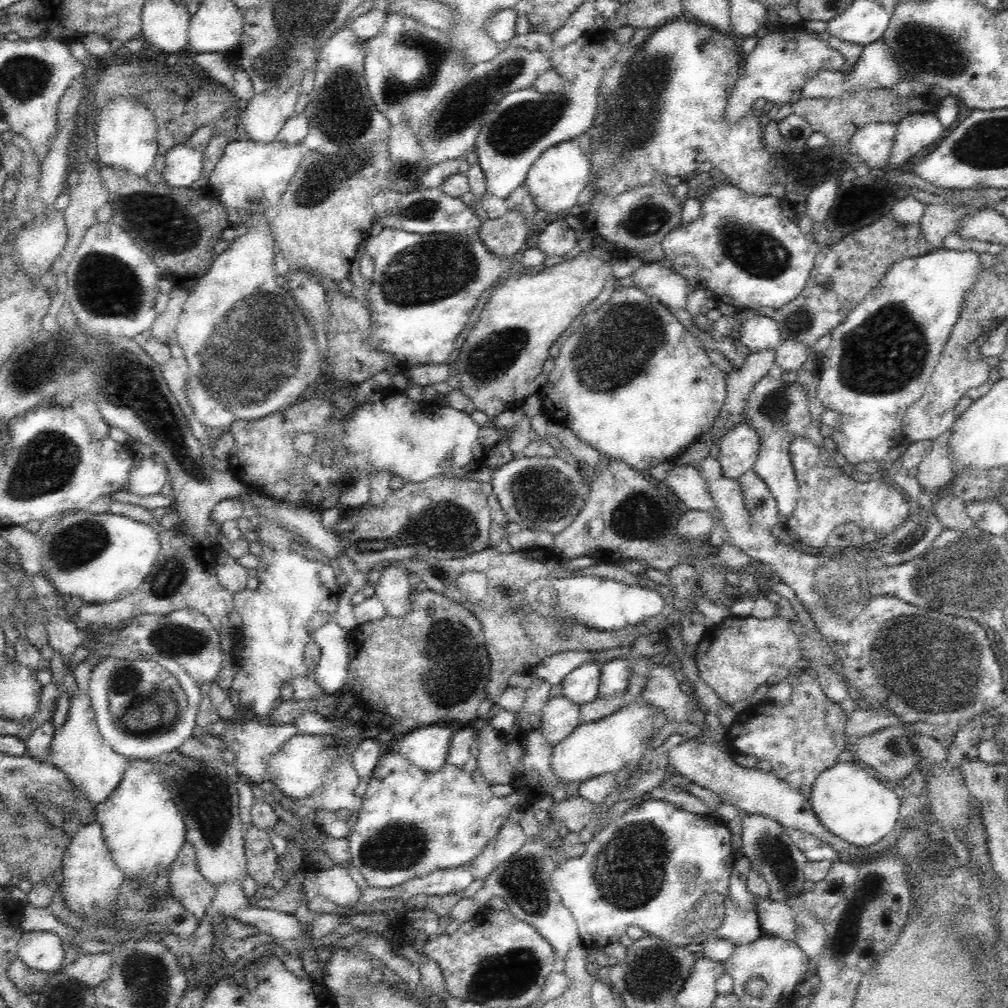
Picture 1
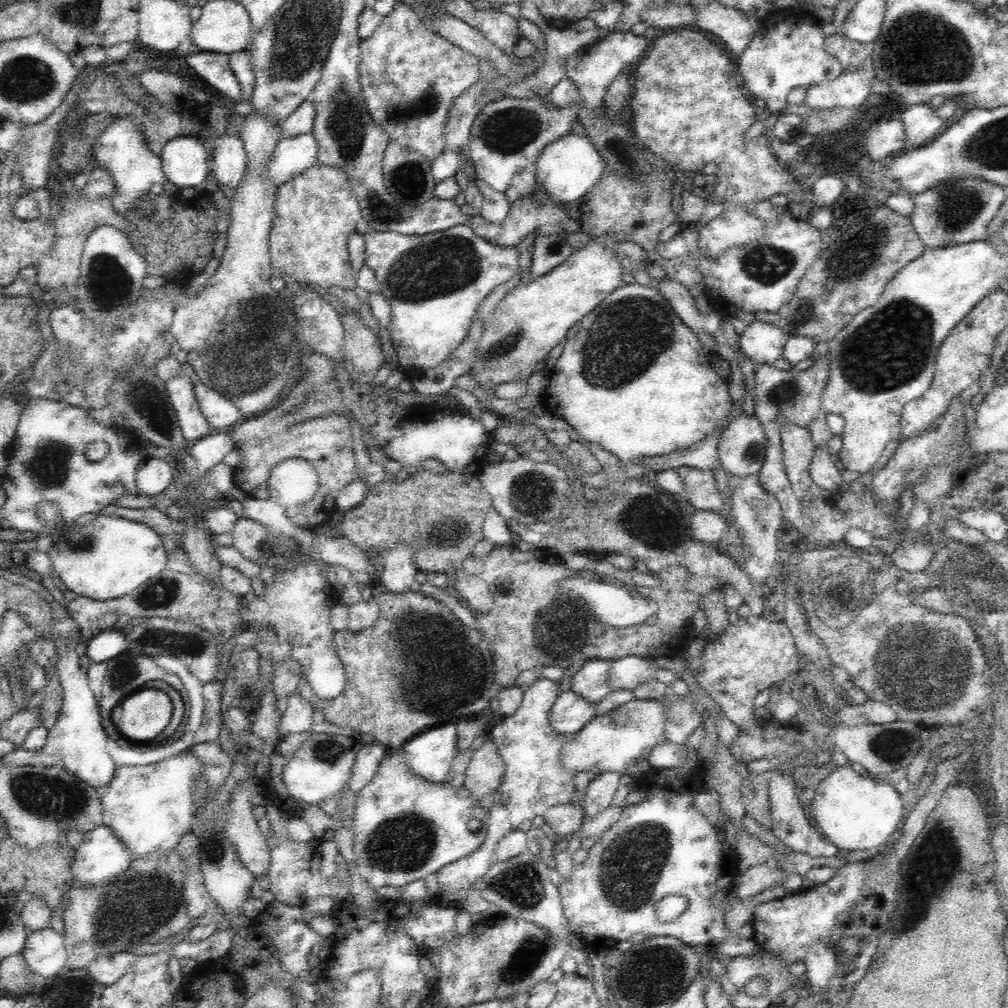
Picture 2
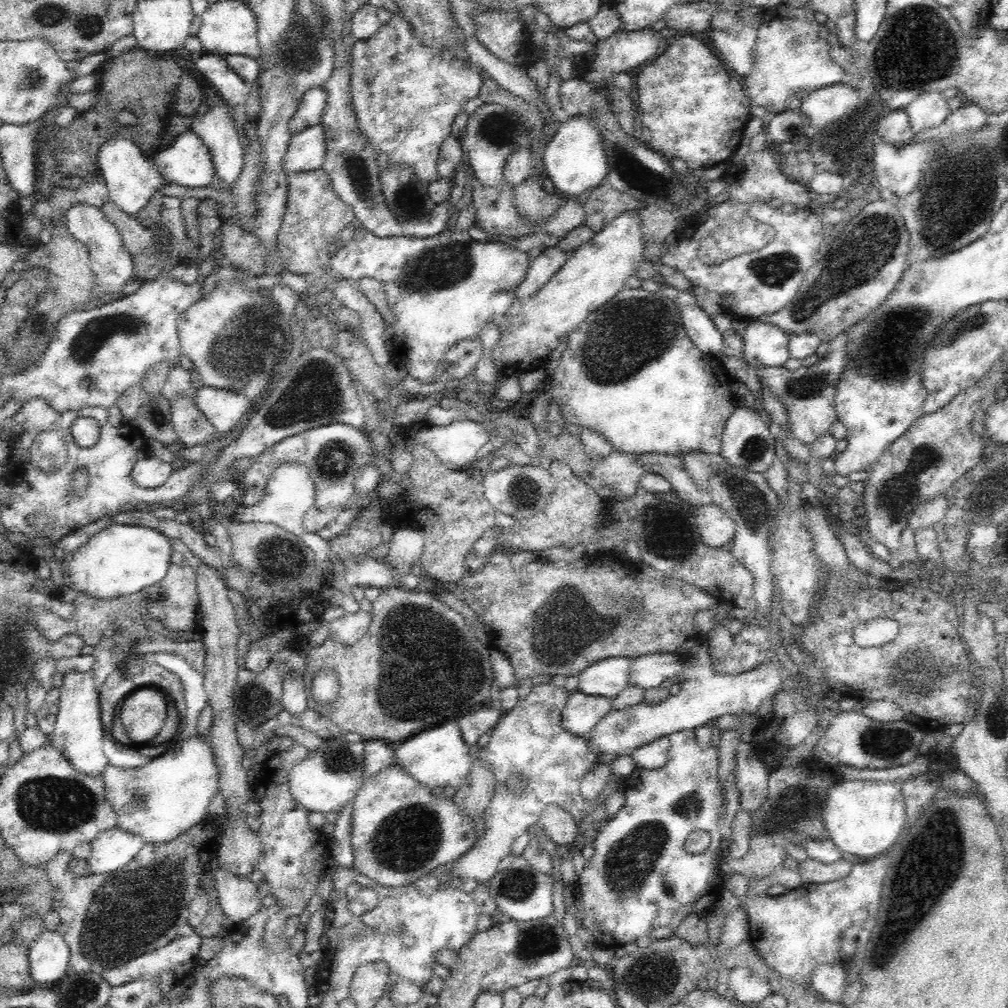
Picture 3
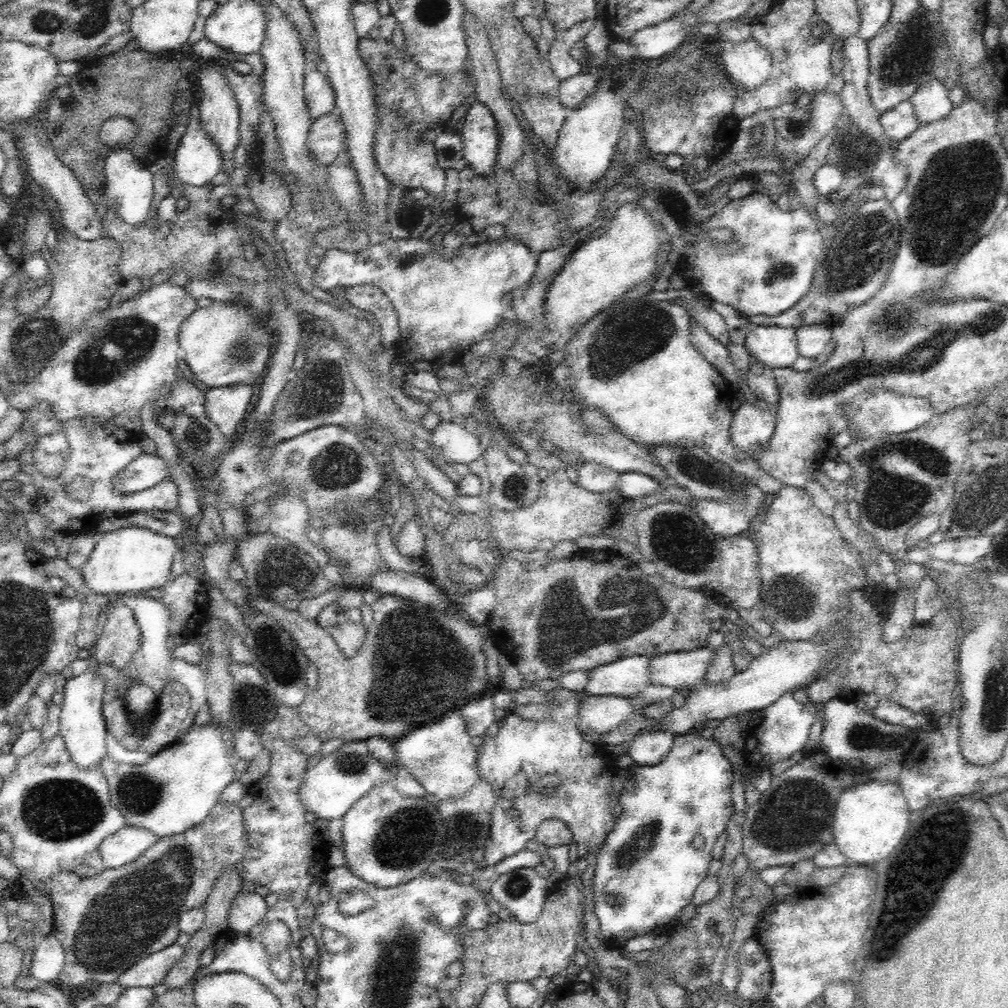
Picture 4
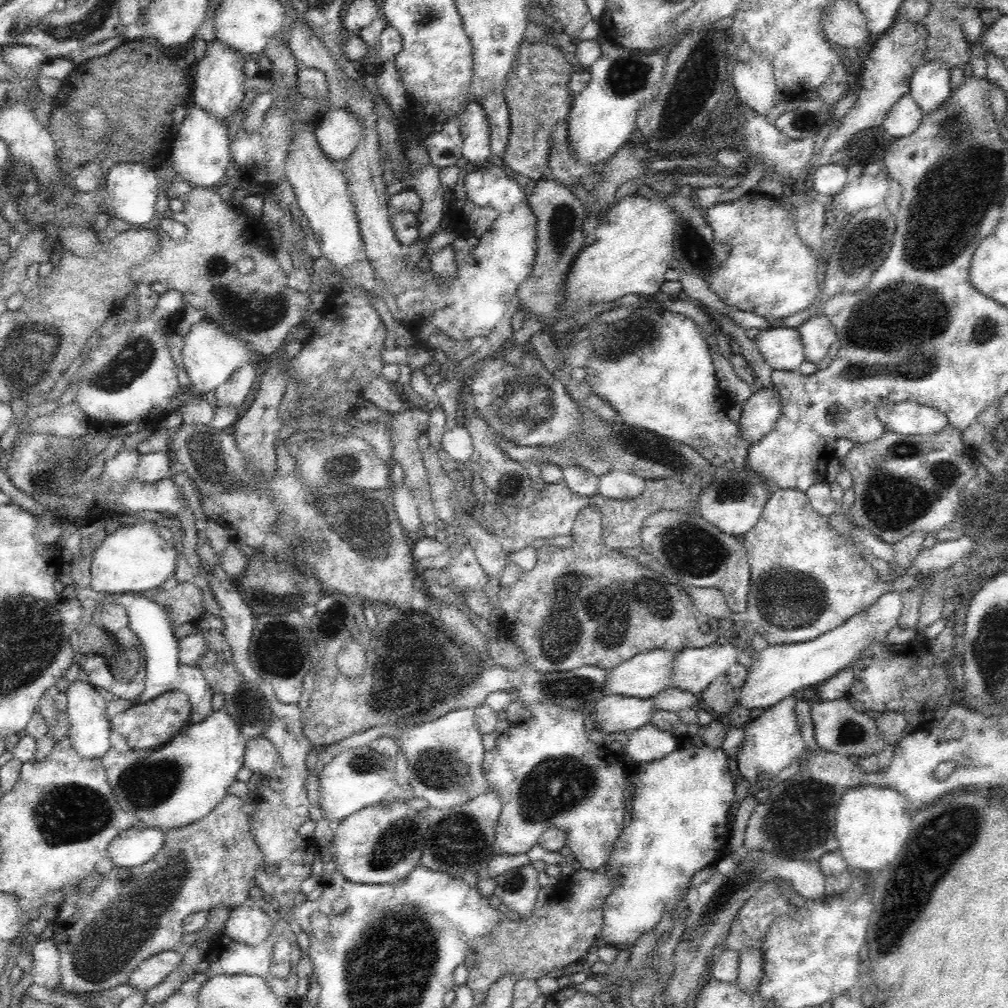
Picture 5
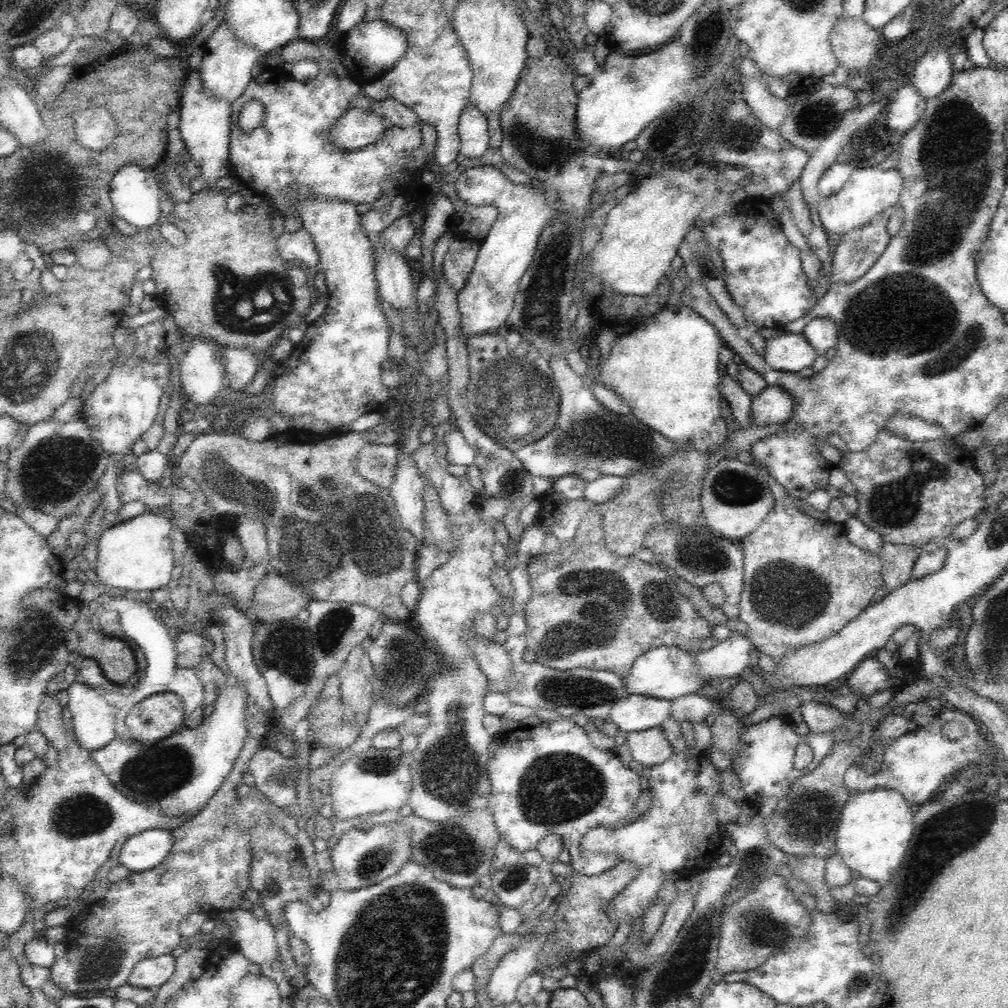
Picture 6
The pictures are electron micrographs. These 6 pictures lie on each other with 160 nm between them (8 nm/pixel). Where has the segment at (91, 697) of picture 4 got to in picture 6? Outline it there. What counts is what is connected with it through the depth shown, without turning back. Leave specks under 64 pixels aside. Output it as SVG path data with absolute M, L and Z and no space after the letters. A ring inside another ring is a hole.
M78 683L67 689L70 700L68 709L72 712L72 726L75 741L92 752L101 750L117 739L115 723L117 710L93 687Z

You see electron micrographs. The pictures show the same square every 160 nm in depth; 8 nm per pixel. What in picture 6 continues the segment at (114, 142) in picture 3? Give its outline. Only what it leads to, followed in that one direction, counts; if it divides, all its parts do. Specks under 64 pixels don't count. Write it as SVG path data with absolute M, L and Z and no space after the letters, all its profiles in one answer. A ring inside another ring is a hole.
M128 164L117 170L108 183L109 198L116 216L139 230L145 230L157 223L161 217L160 196L158 196L161 188L157 183L158 177L154 169L138 168L134 164Z

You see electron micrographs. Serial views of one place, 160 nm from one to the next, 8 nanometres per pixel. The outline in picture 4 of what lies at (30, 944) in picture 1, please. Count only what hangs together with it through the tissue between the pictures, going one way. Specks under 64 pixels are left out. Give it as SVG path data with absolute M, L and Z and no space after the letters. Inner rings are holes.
M51 932L37 945L31 961L29 977L42 983L53 983L59 979L66 955L61 942Z

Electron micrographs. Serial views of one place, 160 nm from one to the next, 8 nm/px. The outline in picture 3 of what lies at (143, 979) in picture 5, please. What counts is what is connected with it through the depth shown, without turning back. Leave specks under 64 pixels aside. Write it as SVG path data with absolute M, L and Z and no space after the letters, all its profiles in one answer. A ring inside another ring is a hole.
M198 931L190 936L178 935L170 944L144 953L124 964L108 968L101 976L110 986L120 986L141 977L158 977L165 971L174 970L177 964L192 962L199 953L202 937Z

